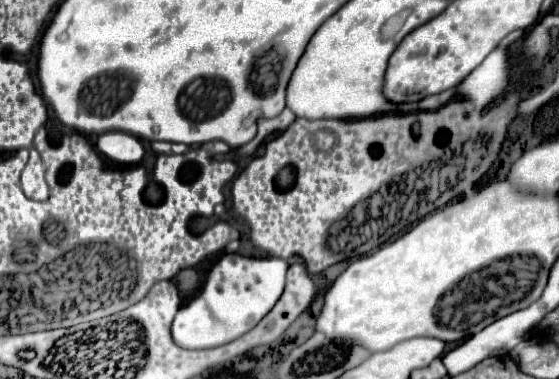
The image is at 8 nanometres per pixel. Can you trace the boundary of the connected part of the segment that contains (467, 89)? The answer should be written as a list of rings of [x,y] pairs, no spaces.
[[[495,48],[483,64],[479,64],[461,84],[459,96],[475,104],[477,110],[483,110],[495,98],[499,98],[509,84],[509,62],[507,50]]]

